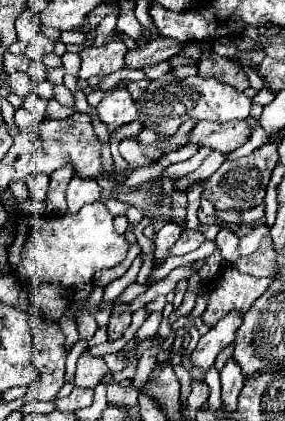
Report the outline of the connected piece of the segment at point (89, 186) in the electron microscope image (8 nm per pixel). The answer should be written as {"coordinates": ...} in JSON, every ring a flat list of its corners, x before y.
{"coordinates":[[73,177,69,187,67,187,67,203,69,203,69,213,79,213,81,205,95,203,101,197,101,187,93,179,85,177]]}

